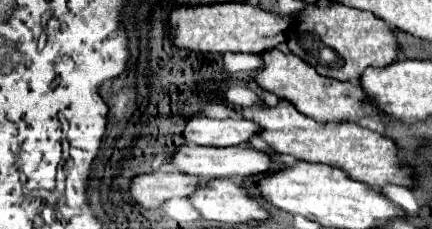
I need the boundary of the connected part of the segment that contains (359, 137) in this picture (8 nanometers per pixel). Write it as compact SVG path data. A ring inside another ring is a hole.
M216 94L216 98L226 106L230 106L234 112L238 112L242 118L260 124L258 136L274 152L340 168L342 172L348 172L348 176L352 176L354 180L366 182L370 186L384 186L384 184L398 184L406 188L412 186L410 170L406 170L400 164L394 142L378 132L372 132L354 122L316 122L300 114L292 104L288 104L288 100L278 100L276 106L266 106L262 102L256 102L246 108L246 106L230 104L224 94Z

